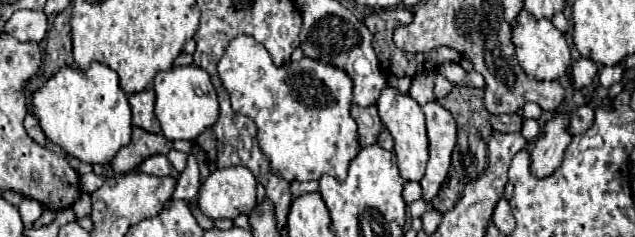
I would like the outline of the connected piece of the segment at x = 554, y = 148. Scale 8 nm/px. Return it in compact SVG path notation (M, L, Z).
M555 114L555 118L545 124L543 132L533 142L531 174L535 178L547 178L561 166L563 152L571 142L571 136L567 134L567 122L569 114Z

